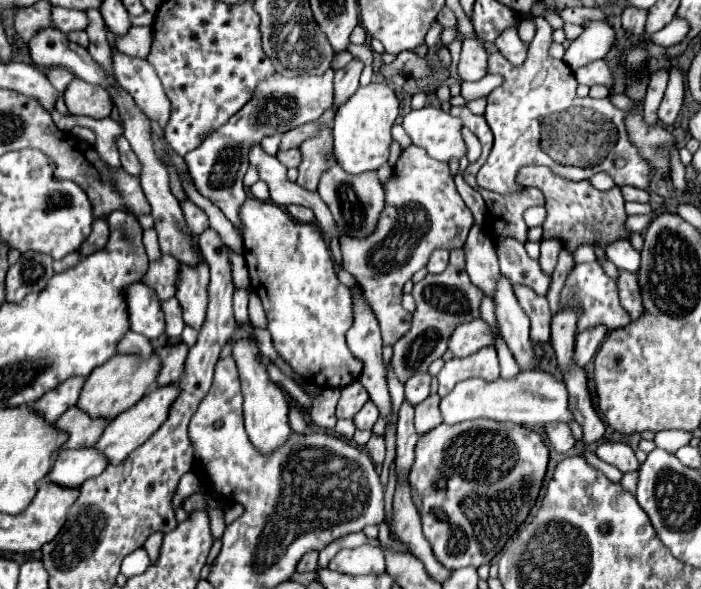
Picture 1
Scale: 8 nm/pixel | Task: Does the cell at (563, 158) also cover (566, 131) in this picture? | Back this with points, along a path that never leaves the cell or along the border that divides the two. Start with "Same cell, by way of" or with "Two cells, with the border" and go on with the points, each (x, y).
Same cell, by way of (562, 145)

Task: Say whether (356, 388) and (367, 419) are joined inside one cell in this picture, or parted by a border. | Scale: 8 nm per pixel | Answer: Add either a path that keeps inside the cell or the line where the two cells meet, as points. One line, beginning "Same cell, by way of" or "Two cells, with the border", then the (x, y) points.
Two cells, with the border (353, 419), (354, 416), (356, 416), (356, 414), (362, 409), (362, 406), (366, 402), (368, 402), (368, 400), (370, 400)

